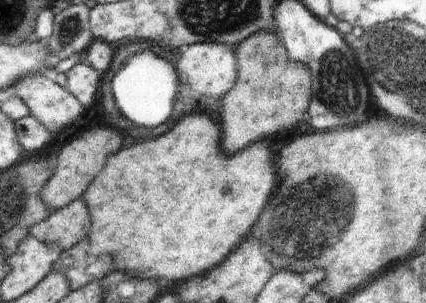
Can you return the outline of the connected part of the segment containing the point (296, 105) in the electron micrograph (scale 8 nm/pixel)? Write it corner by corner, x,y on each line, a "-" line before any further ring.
257,31
255,36
248,36
242,40
243,44
235,47
239,64
238,80
231,92
223,96
223,128
227,128
227,136
223,136
223,148
227,152
239,152
247,148
251,142
261,138
269,138
281,130
293,130
293,126
303,118
309,108
311,98
311,71
303,63
291,61
287,48
273,31

